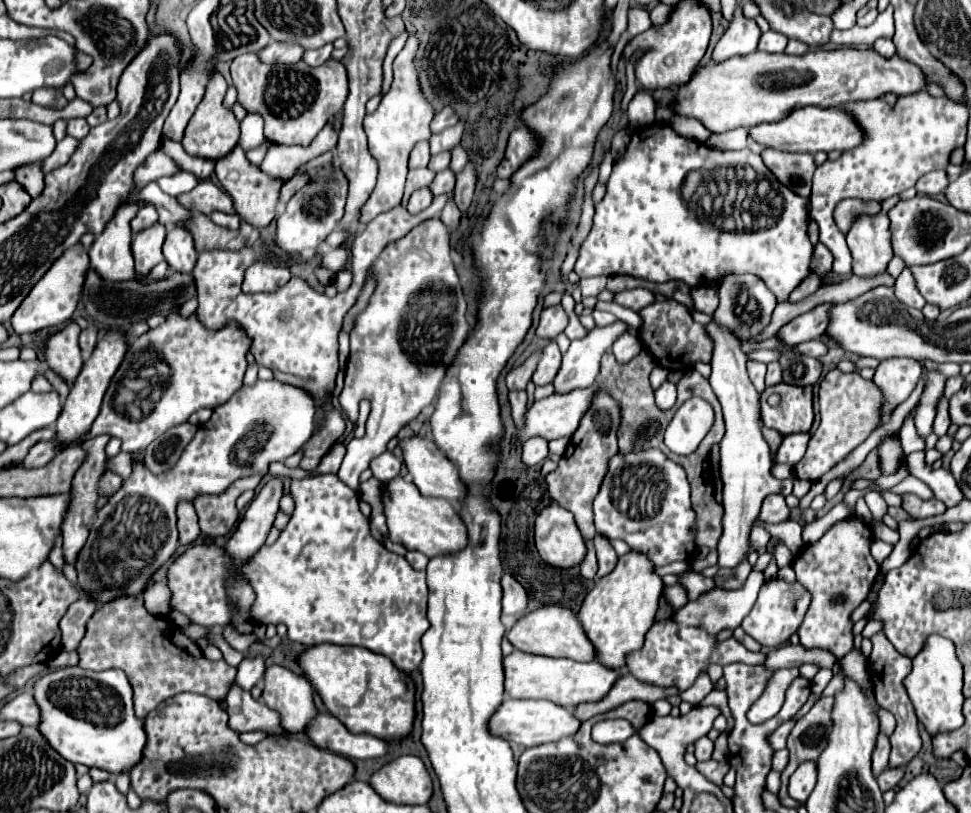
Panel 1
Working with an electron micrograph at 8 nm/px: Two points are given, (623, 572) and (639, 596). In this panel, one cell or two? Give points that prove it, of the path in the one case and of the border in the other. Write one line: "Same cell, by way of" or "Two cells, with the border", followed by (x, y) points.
Same cell, by way of (632, 583)

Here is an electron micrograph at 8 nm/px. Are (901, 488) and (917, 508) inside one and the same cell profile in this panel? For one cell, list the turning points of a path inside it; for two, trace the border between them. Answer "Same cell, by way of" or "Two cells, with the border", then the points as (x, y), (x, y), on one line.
Two cells, with the border (903, 496), (905, 494), (912, 494), (917, 495), (918, 497), (921, 497), (925, 500), (933, 498)

